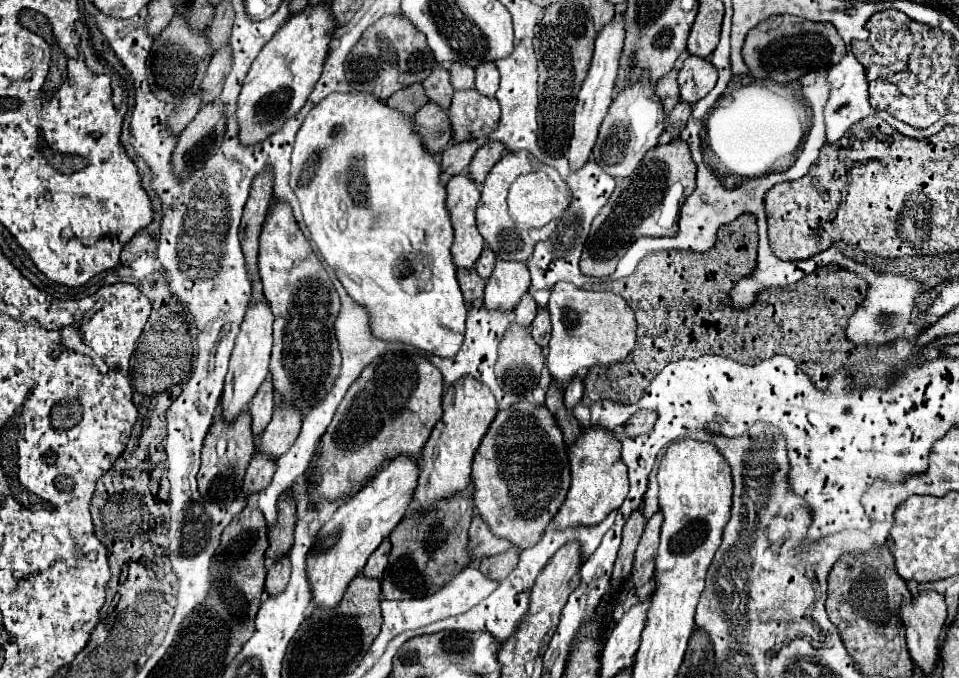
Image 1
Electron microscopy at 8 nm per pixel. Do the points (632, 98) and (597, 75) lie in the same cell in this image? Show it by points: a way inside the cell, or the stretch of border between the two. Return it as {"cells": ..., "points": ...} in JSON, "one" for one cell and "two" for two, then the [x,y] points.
{"cells":"two","points":[[594,148],[597,142],[600,126],[602,125],[602,122],[604,121],[606,114],[608,113],[608,108],[612,105],[612,100],[616,92]]}

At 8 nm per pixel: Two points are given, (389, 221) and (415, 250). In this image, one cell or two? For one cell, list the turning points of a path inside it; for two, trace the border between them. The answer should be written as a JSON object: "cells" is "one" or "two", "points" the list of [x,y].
{"cells":"one","points":[[412,236],[416,247]]}

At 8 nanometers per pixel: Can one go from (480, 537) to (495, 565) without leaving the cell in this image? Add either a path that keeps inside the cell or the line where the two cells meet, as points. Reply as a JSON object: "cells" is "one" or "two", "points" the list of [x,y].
{"cells":"two","points":[[479,563],[482,560],[489,558],[490,556],[497,556],[501,553],[507,552],[510,548],[513,547]]}

